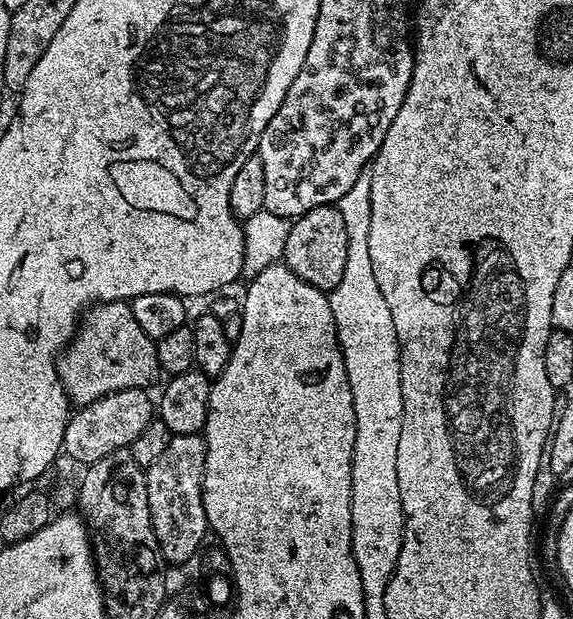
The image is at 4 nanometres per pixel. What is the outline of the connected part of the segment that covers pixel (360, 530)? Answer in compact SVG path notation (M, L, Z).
M368 172L359 176L351 189L335 203L338 212L343 216L343 224L347 224L347 268L343 268L343 280L339 280L336 288L328 291L331 304L331 316L335 316L337 343L341 345L343 364L347 372L347 380L351 384L351 400L355 404L355 448L351 456L351 532L353 533L353 555L359 568L359 576L363 580L363 592L366 599L379 600L387 592L387 584L393 575L395 564L399 560L399 552L403 544L405 531L405 513L399 500L399 471L395 469L395 460L399 453L399 432L403 432L403 388L401 387L401 345L395 332L395 320L391 320L391 308L387 308L387 300L383 300L383 292L379 292L379 283L375 281L375 271L371 268L371 252L367 249L367 236L371 236L371 176Z

